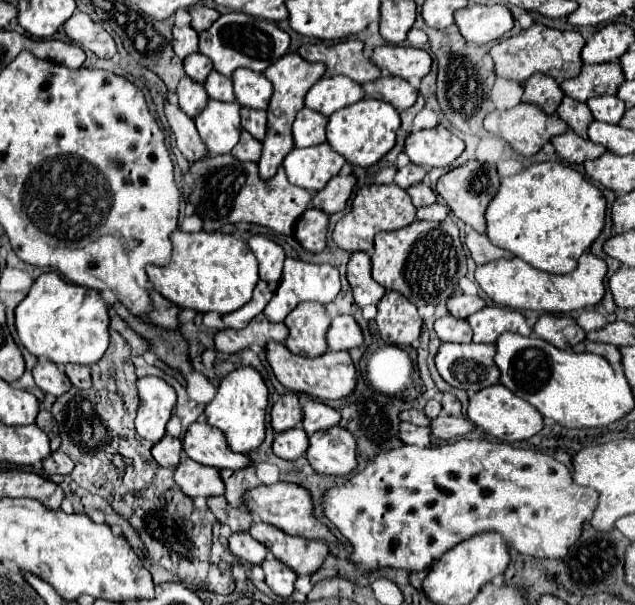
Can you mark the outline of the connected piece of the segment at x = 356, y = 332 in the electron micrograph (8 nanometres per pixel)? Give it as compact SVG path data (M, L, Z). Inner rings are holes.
M339 315L331 321L327 331L327 345L331 351L349 351L363 343L363 333L351 315Z

